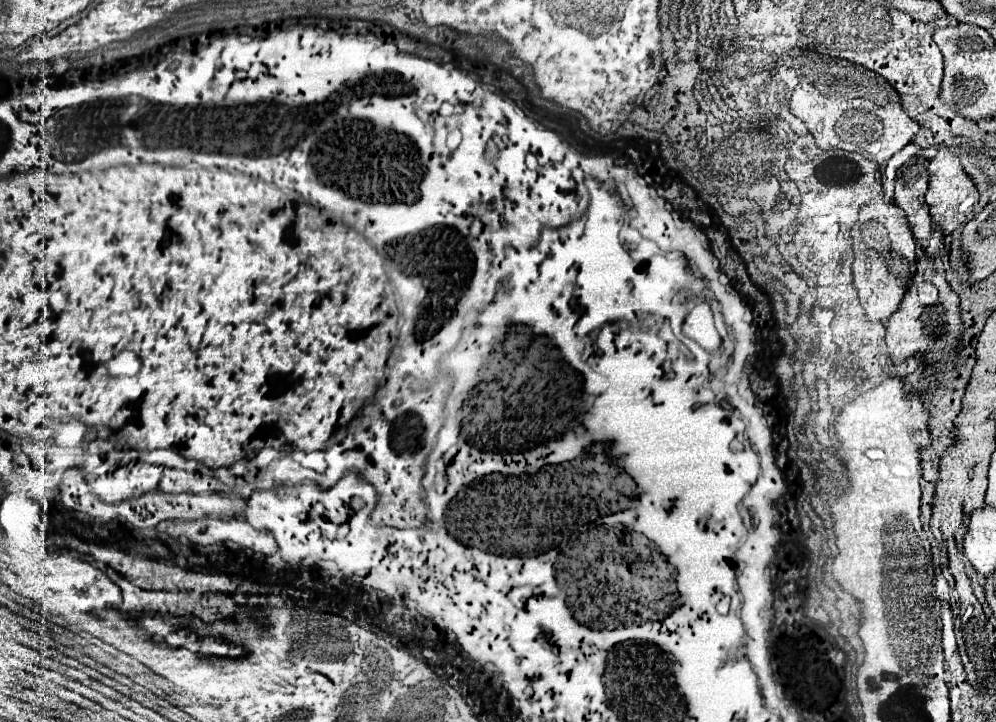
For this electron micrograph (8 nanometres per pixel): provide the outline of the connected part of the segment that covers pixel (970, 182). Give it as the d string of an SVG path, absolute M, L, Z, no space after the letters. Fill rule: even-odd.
M941 146L937 156L929 164L931 178L929 178L929 190L925 194L925 200L929 204L929 210L933 212L933 224L943 228L945 234L951 234L957 226L961 226L967 218L969 212L975 210L979 204L979 190L975 186L975 180L963 170L961 164L961 146Z

